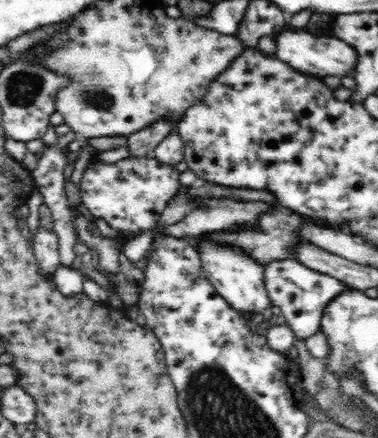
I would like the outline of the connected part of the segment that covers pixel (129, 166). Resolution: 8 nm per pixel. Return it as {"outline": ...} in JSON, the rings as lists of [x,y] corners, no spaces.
{"outline":[[[153,155],[142,158],[130,156],[112,164],[93,159],[78,185],[79,195],[94,220],[101,217],[117,233],[127,233],[127,237],[132,239],[142,231],[156,227],[160,213],[181,187],[180,174],[174,165],[164,165]]]}

